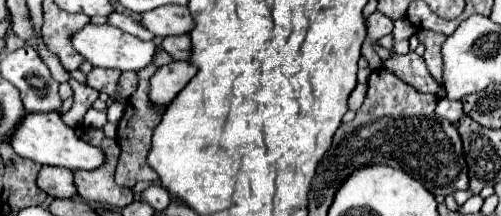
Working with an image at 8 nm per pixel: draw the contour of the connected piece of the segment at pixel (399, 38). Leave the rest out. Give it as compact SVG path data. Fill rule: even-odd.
M404 18L404 20L396 20L394 22L394 30L392 30L392 36L394 36L394 48L392 52L394 54L408 54L408 40L410 36L416 34L416 28Z

